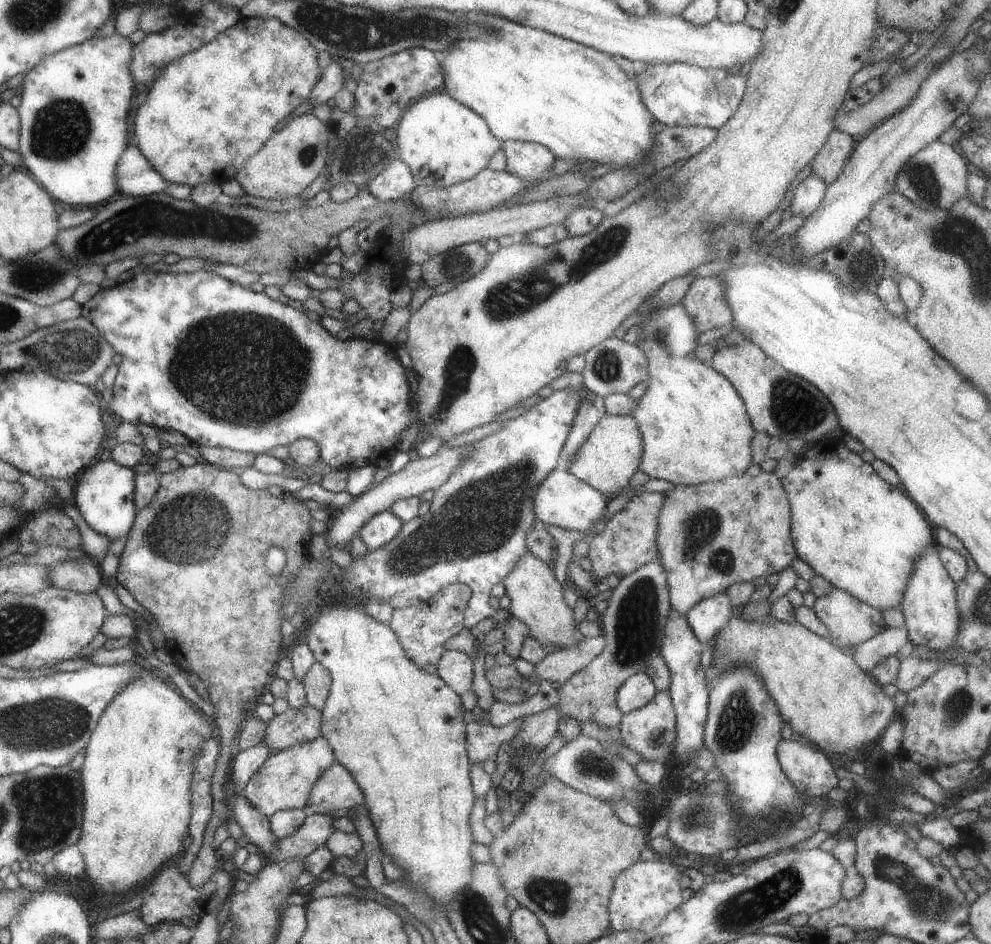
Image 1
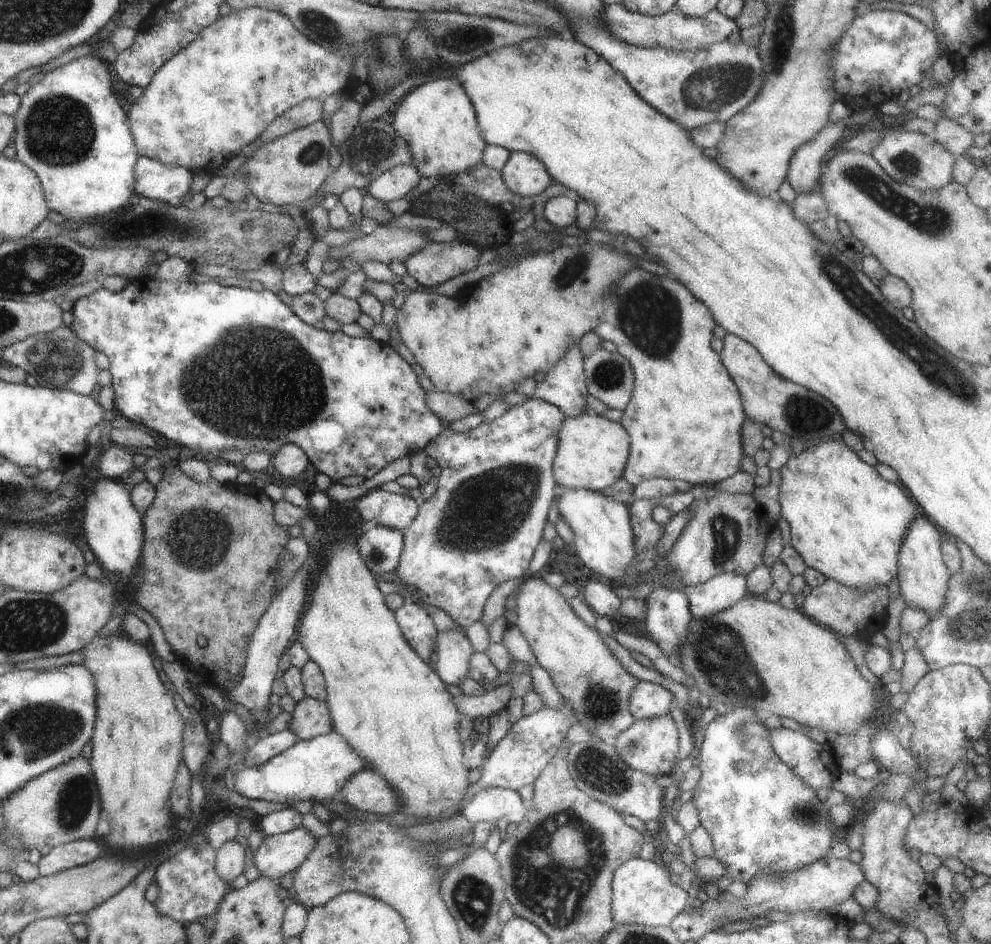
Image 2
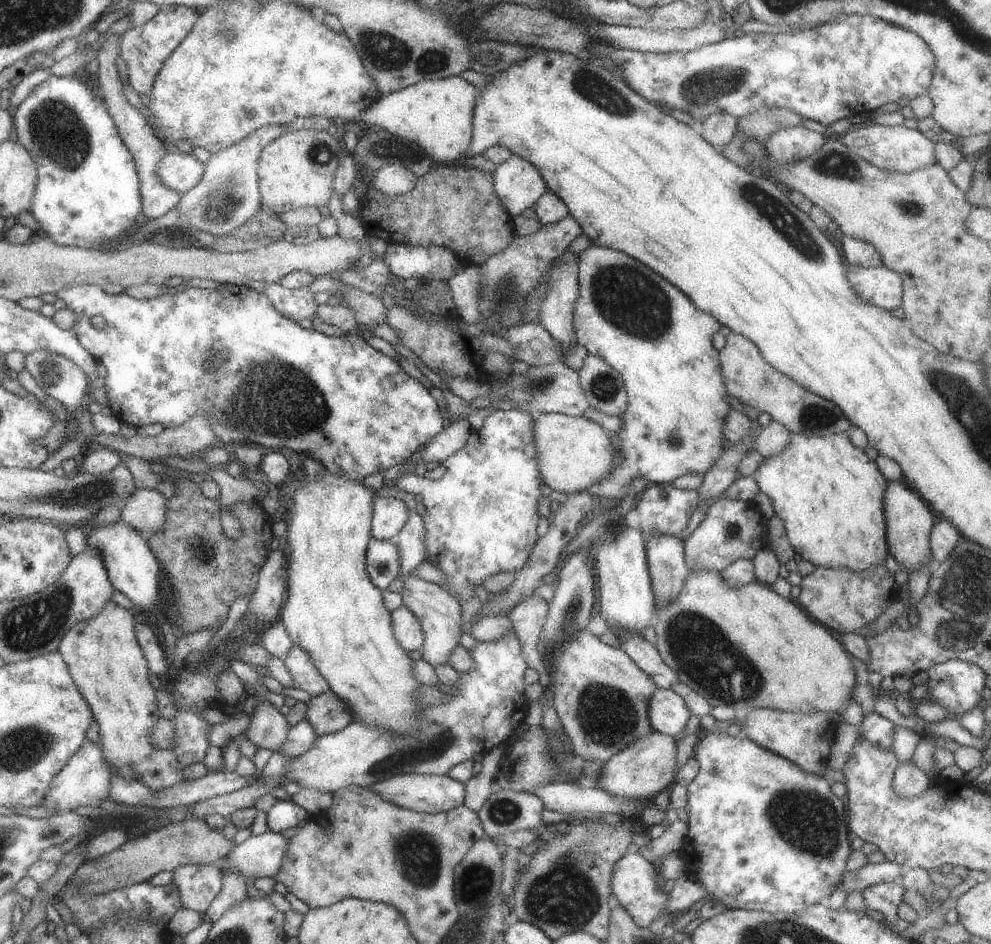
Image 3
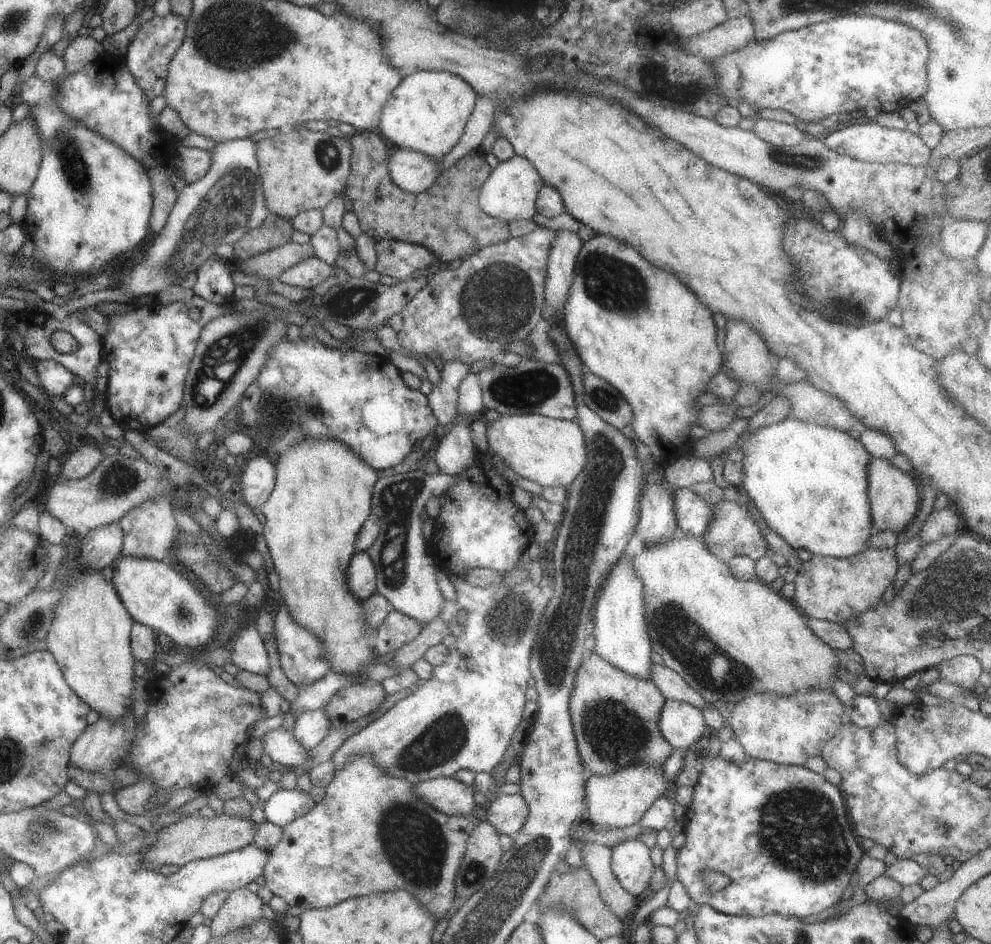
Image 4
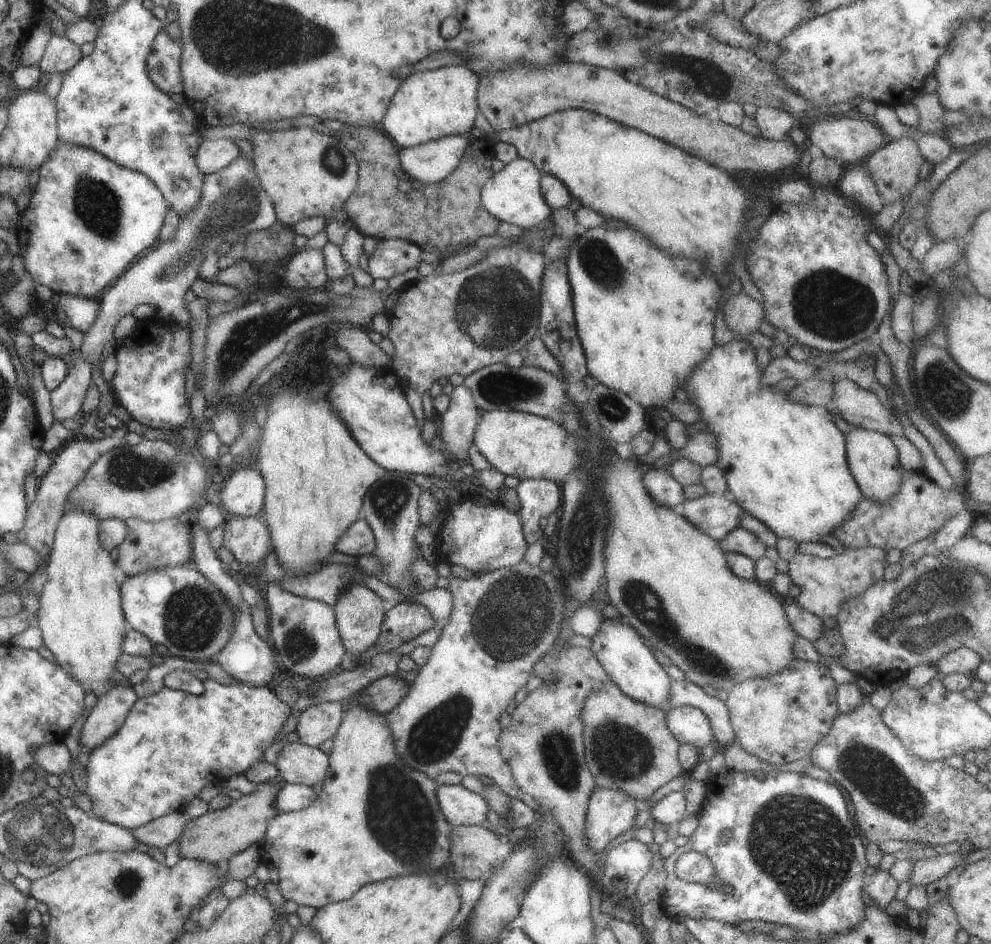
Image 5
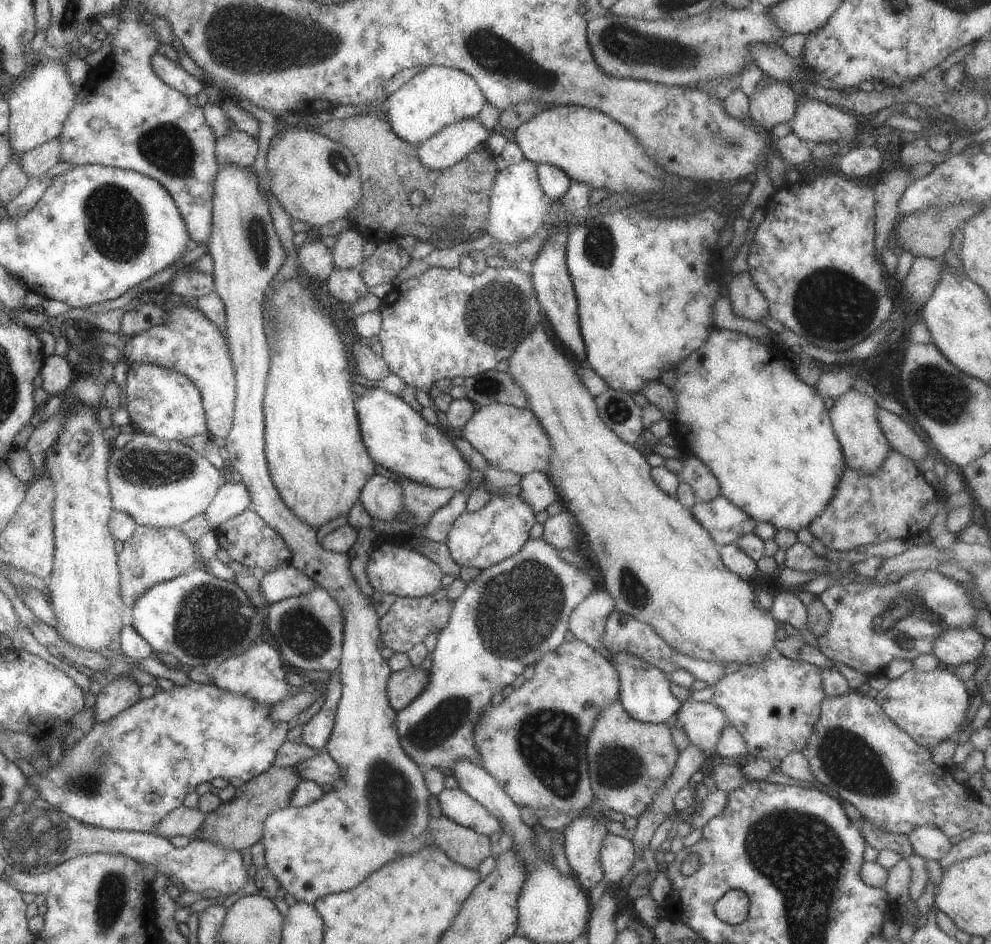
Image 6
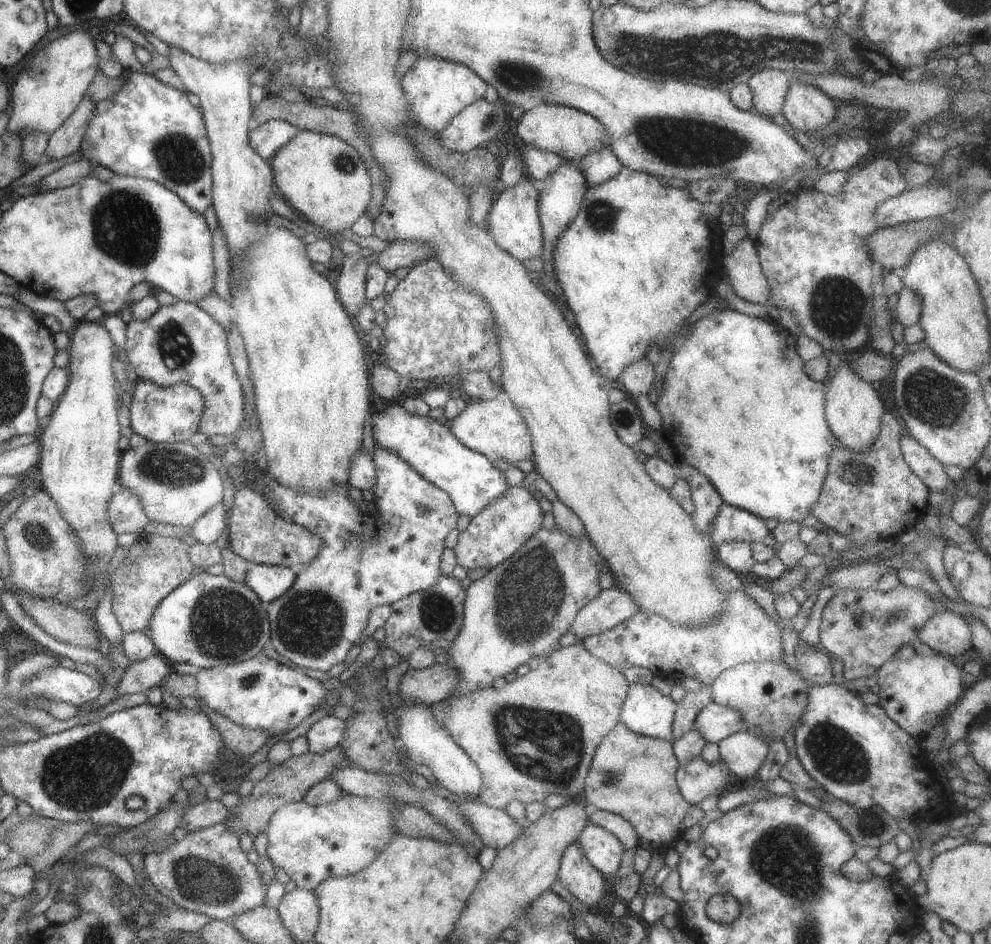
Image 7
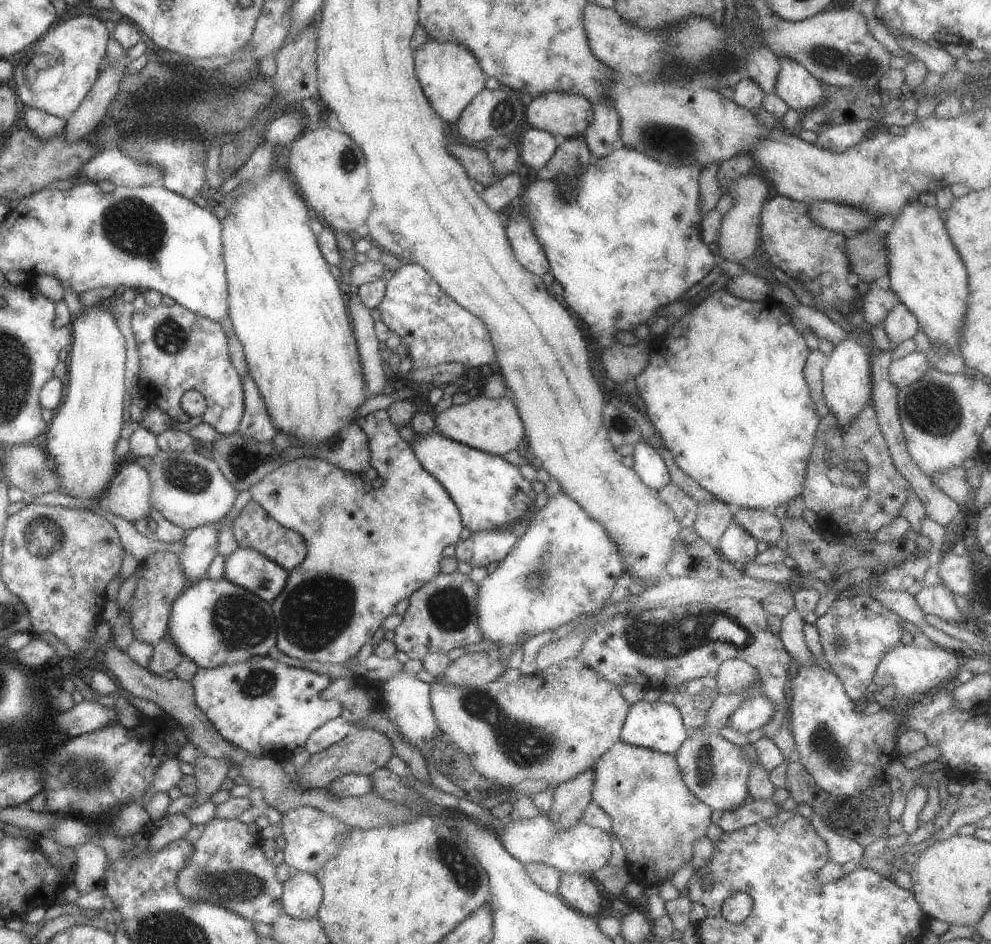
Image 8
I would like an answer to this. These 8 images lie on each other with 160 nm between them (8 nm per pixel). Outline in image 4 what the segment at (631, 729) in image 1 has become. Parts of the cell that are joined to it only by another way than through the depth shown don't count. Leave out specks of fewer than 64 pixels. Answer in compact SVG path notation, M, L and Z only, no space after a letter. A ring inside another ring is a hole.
M631 764L613 770L607 776L587 775L584 782L584 819L593 828L617 829L636 824L655 798L669 793L673 783L665 780L662 768L649 768L647 764Z

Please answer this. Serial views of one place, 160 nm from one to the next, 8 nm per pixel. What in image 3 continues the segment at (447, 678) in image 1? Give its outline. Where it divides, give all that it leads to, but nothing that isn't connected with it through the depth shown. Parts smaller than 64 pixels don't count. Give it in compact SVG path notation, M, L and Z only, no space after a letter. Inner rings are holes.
M399 570L398 575L401 575L404 580L404 587L400 591L397 591L401 595L402 604L415 615L415 618L417 618L419 624L422 626L423 642L420 648L422 659L431 666L445 665L450 652L459 645L458 638L460 634L463 633L460 631L460 607L456 598L453 598L448 592L445 592L435 583L418 580L411 575L411 572L401 574Z

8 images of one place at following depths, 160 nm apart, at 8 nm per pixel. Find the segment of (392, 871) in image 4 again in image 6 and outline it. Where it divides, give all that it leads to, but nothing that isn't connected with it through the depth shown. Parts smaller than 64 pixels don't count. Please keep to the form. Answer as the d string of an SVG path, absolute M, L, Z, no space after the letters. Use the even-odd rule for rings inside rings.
M222 163L217 167L213 181L212 225L208 238L208 253L213 260L212 288L224 304L224 334L227 335L227 348L234 374L234 405L232 425L224 436L227 463L240 474L241 482L247 487L250 503L248 508L279 534L290 550L290 565L307 574L319 587L323 587L342 607L342 643L340 661L337 665L340 682L340 697L336 704L334 725L324 746L339 771L339 776L331 783L331 790L323 793L311 804L276 810L266 817L262 824L263 856L267 870L296 901L312 905L318 898L346 891L363 882L372 872L389 860L405 854L410 855L426 844L430 844L427 798L430 792L425 786L424 769L417 766L403 752L395 730L395 711L389 706L386 697L386 682L392 671L377 649L379 636L378 620L373 605L355 585L349 571L346 553L323 550L315 539L317 529L301 522L279 498L271 482L264 457L264 424L262 417L263 384L269 366L267 340L263 335L261 300L267 284L286 261L286 253L281 249L279 239L271 223L267 202L257 192L255 182L247 176L243 167Z

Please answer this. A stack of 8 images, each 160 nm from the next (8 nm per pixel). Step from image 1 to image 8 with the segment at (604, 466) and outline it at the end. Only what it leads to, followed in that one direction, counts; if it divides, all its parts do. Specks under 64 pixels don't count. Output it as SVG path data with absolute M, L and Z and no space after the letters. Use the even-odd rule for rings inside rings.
M478 392L470 393L470 400L464 404L451 404L441 412L435 412L436 432L445 438L470 448L503 456L525 443L524 429L509 398L486 398Z

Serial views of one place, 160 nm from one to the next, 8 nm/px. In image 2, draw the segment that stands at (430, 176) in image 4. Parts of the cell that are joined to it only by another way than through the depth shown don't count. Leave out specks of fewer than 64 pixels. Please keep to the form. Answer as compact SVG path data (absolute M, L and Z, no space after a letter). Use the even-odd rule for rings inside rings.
M397 165L384 170L377 178L372 179L363 192L381 202L391 202L411 192L417 186L419 178L419 173L413 165Z

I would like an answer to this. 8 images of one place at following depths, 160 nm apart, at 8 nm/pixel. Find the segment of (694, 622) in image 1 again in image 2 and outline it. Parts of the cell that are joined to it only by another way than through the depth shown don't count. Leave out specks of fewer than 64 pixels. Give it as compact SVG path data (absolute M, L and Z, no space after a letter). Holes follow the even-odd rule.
M721 573L701 584L684 587L693 619L708 619L733 606L745 592L745 575Z

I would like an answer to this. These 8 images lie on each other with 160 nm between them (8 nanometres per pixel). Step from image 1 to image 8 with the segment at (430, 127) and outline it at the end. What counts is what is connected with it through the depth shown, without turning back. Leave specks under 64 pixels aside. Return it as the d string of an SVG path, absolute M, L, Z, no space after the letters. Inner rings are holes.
M428 38L419 48L413 52L413 63L415 68L415 78L421 86L423 95L431 108L439 114L443 123L455 123L465 106L478 94L485 86L485 74L479 69L479 64L471 50L467 46L451 44L451 42L441 42L435 38Z

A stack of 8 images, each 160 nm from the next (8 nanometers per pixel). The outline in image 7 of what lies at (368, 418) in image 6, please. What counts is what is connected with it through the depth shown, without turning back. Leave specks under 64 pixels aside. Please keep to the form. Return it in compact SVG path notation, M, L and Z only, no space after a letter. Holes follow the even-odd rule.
M385 403L380 412L371 413L375 446L391 451L406 462L419 476L441 489L452 502L457 514L472 517L487 503L500 497L508 487L501 473L482 454L464 447L448 429L445 421L409 414L399 403Z

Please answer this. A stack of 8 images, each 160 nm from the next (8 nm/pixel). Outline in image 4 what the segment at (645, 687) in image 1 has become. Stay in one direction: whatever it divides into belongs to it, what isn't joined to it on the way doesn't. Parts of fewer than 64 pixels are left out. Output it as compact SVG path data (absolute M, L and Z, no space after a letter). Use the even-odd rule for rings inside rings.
M673 700L664 702L659 714L657 729L661 737L674 749L685 749L703 735L708 734L702 712Z

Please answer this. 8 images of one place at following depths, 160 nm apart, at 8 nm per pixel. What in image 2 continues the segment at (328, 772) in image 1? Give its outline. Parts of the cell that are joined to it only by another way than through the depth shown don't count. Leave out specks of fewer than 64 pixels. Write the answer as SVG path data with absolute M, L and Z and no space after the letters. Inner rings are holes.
M369 769L358 770L358 773L342 784L338 793L341 802L363 813L386 815L397 812L400 807L388 782Z

